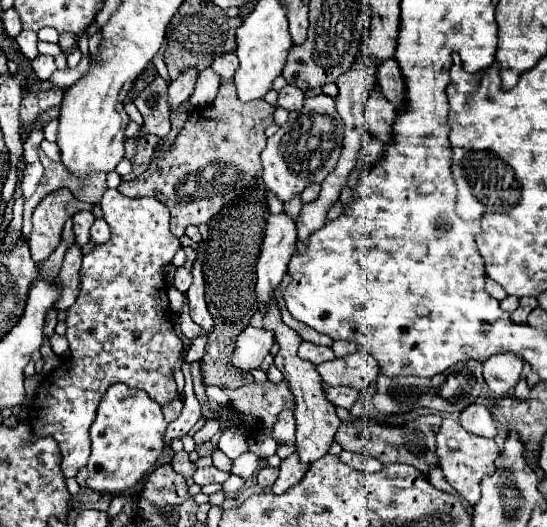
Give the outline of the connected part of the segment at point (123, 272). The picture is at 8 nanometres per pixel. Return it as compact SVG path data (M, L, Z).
M109 189L103 199L101 199L101 209L103 209L103 219L109 223L109 229L111 229L111 239L107 243L101 243L97 245L91 253L87 253L83 257L83 267L79 271L79 279L81 279L81 293L77 297L77 301L73 303L71 309L67 309L67 341L69 341L69 351L71 351L71 357L67 363L59 365L49 377L45 377L45 381L41 383L41 387L37 389L37 395L33 399L33 405L29 409L29 423L35 431L35 435L43 437L43 435L51 435L57 443L59 443L59 449L61 449L61 469L63 469L63 475L65 477L75 477L77 471L81 467L87 465L87 459L89 459L89 447L91 447L91 441L89 441L89 427L91 423L95 421L95 411L97 411L97 405L101 401L101 397L105 395L105 391L115 385L115 383L125 383L133 389L143 389L149 393L151 399L155 399L159 405L165 405L167 401L179 397L177 393L177 387L175 387L175 381L173 381L173 365L177 359L181 359L181 353L183 353L183 341L177 337L175 329L173 329L173 323L171 323L171 311L169 311L169 295L167 295L167 281L165 281L165 267L173 261L175 253L181 249L181 243L179 239L169 231L169 211L167 207L157 201L155 197L141 197L141 199L131 199L131 197L125 197L121 195L117 189Z

